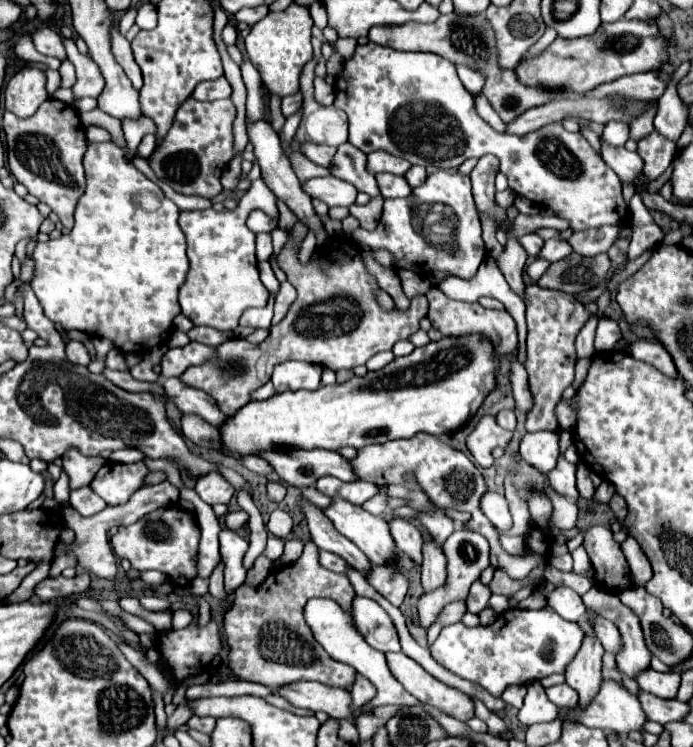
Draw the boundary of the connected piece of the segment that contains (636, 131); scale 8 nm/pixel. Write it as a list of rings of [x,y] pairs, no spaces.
[[[650,104],[646,114],[642,114],[638,120],[634,120],[630,124],[630,138],[632,140],[640,140],[640,138],[644,138],[646,134],[650,134],[654,130],[654,126],[652,126],[654,114],[656,114],[656,104]]]

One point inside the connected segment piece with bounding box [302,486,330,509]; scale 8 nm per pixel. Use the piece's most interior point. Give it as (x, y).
(310, 493)

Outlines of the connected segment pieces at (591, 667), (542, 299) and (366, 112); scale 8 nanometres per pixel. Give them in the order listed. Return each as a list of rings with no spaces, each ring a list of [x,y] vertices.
[[[586,636],[578,656],[566,668],[566,684],[572,686],[580,696],[576,708],[586,708],[602,684],[602,654],[602,644],[596,638]]]
[[[530,284],[526,288],[524,304],[526,304],[526,322],[528,322],[526,372],[530,380],[530,392],[534,398],[534,408],[526,414],[526,430],[558,432],[560,428],[558,428],[554,408],[560,402],[562,392],[574,380],[574,364],[576,364],[574,340],[580,328],[588,322],[592,314],[572,294],[546,290],[546,288],[540,288],[538,284]]]
[[[368,42],[366,46],[358,46],[354,56],[346,60],[342,74],[336,78],[334,88],[336,100],[334,106],[344,110],[350,120],[350,136],[348,142],[370,154],[374,150],[386,150],[394,156],[408,160],[418,166],[434,166],[444,170],[456,170],[468,158],[480,158],[484,154],[494,154],[500,160],[500,172],[506,174],[510,188],[528,198],[532,204],[550,208],[554,216],[568,220],[574,232],[600,228],[604,224],[622,226],[628,220],[628,206],[622,198],[622,184],[614,170],[610,170],[600,154],[588,144],[588,140],[580,132],[568,132],[562,124],[548,124],[538,132],[530,132],[526,136],[516,134],[500,134],[492,130],[476,112],[474,96],[462,86],[456,68],[452,62],[438,54],[428,52],[398,52],[388,46],[378,46]]]

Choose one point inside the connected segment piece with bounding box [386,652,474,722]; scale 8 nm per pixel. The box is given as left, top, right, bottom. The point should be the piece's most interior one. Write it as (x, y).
(412, 676)

